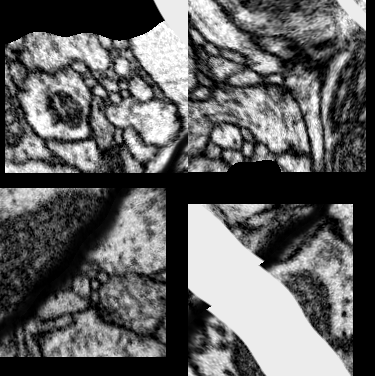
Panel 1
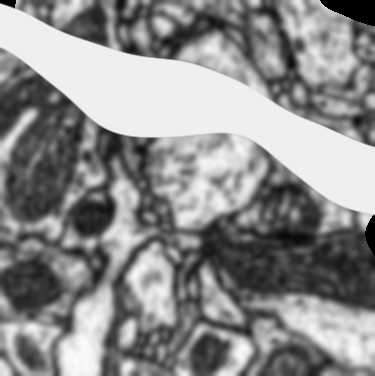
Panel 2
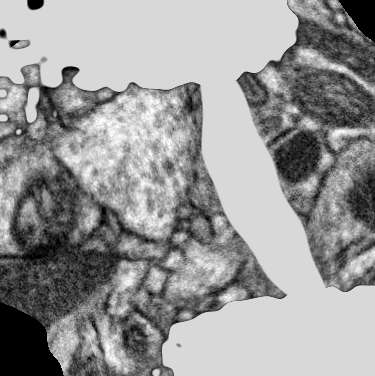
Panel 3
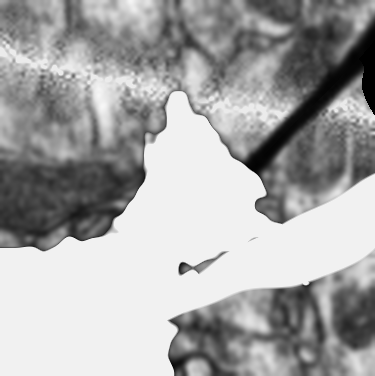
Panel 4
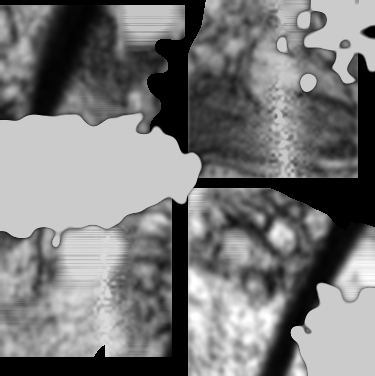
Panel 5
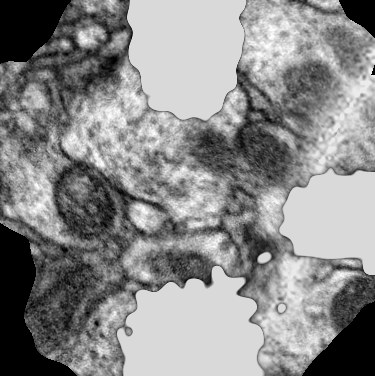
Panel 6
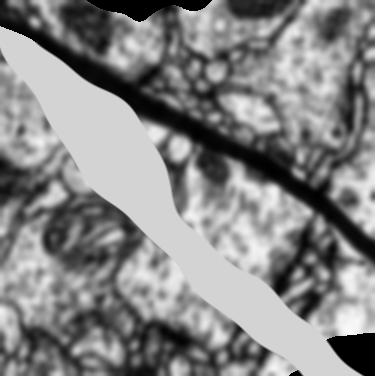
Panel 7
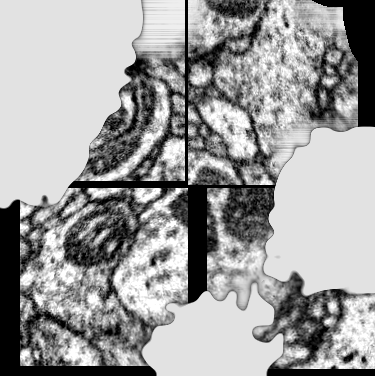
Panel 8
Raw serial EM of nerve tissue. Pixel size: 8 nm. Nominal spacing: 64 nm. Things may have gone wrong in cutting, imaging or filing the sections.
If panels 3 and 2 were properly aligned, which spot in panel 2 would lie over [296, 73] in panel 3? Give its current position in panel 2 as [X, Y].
[65, 123]

